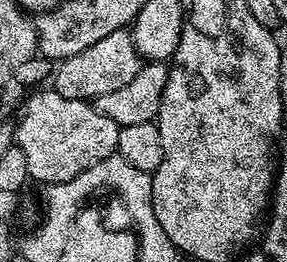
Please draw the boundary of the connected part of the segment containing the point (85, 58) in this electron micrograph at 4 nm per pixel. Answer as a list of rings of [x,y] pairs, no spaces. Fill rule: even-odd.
[[[122,29],[107,33],[107,37],[103,37],[103,41],[95,41],[95,45],[87,45],[83,53],[75,53],[75,57],[60,60],[51,83],[63,97],[92,101],[103,93],[111,93],[114,89],[127,85],[127,81],[133,80],[142,66],[143,60],[135,49],[132,34]]]

